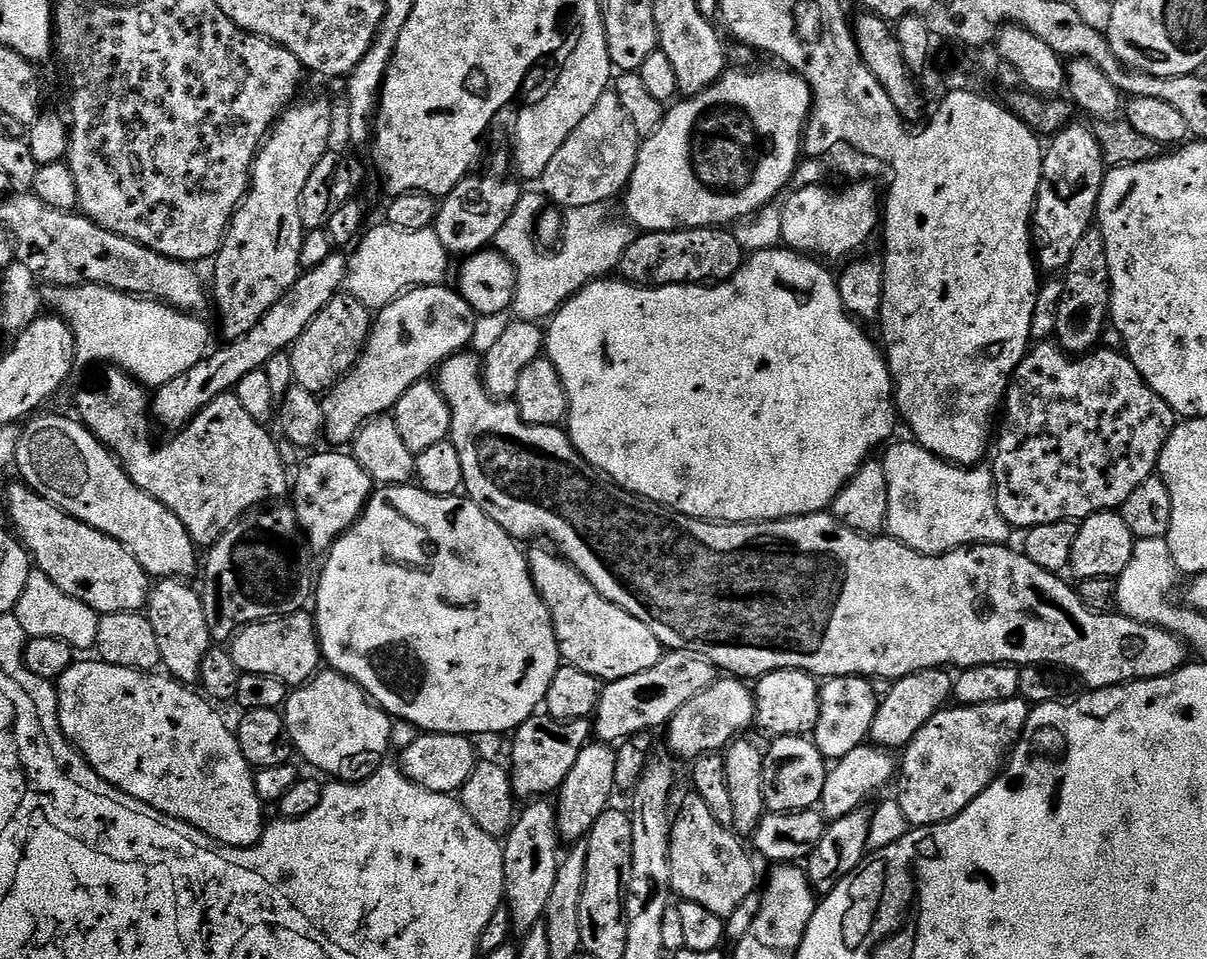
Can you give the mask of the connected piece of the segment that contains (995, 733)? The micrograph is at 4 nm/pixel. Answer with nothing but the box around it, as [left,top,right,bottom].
[898,700,1030,826]

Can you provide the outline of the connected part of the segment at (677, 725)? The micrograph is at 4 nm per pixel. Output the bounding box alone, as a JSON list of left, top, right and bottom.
[666,678,756,762]

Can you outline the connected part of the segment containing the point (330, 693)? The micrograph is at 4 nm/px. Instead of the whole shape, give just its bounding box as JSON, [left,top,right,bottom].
[282,671,393,772]

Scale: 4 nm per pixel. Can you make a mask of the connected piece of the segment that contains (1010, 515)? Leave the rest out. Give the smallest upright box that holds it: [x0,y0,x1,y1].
[990,342,1174,530]

